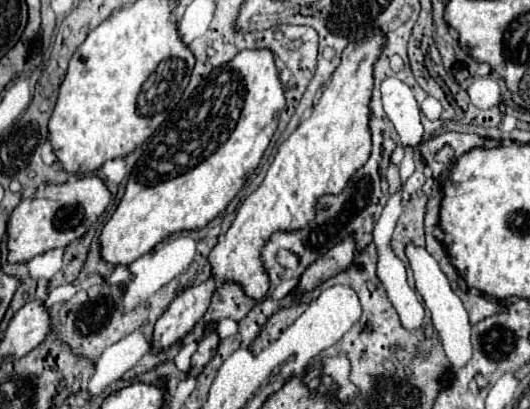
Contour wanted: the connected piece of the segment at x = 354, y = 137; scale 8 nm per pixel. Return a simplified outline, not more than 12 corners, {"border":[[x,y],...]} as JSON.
{"border":[[384,33],[350,43],[208,255],[262,301],[262,247],[370,157]]}

